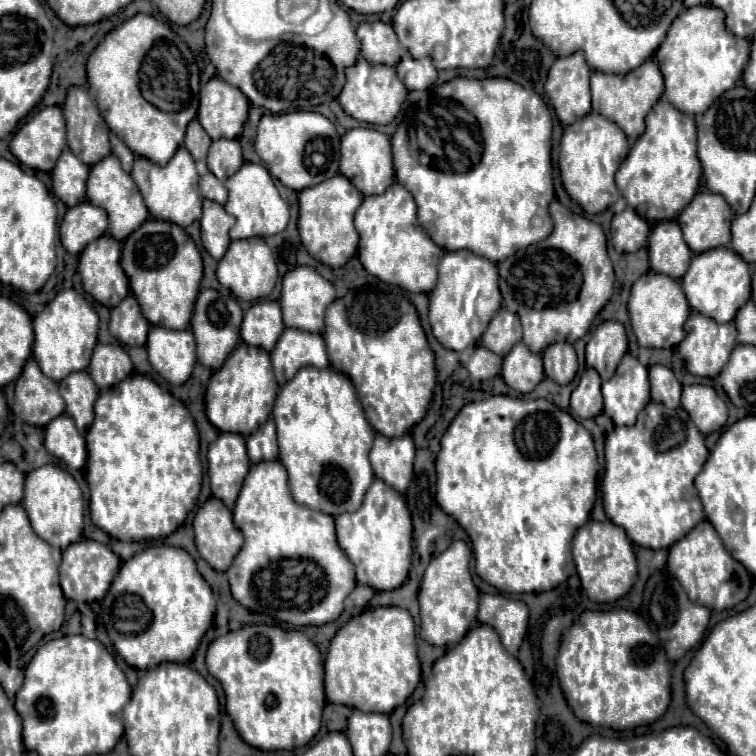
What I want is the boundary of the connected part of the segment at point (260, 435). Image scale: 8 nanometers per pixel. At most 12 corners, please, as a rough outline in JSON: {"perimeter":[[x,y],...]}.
{"perimeter":[[271,418],[247,438],[253,464],[277,460],[275,422]]}

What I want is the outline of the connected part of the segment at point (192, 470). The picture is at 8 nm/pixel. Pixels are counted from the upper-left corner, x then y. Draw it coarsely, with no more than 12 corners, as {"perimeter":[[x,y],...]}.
{"perimeter":[[131,374],[87,430],[91,520],[167,538],[201,492],[189,410]]}

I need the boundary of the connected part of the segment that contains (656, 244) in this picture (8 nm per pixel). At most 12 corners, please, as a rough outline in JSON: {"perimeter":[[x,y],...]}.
{"perimeter":[[675,220],[649,236],[651,270],[681,278],[691,262]]}

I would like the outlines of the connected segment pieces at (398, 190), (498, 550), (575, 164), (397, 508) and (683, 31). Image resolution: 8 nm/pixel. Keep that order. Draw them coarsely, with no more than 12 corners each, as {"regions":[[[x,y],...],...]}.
{"regions":[[[395,182],[355,212],[359,260],[409,292],[431,292],[445,250]],[[469,402],[437,504],[509,594],[575,572],[589,430],[553,402]],[[597,112],[565,128],[567,194],[587,214],[621,196],[615,172],[629,142]],[[375,480],[335,518],[357,584],[395,590],[409,574],[411,514]],[[719,8],[683,10],[655,54],[665,96],[705,112],[741,78],[749,40]]]}

